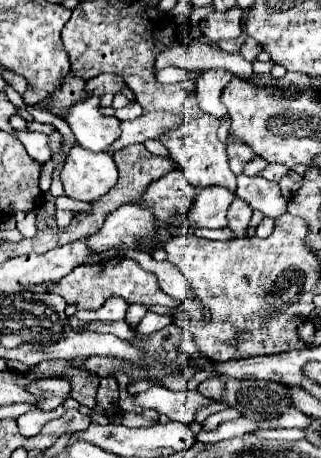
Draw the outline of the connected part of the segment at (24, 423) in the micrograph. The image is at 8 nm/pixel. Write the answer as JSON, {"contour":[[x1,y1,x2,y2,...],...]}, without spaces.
{"contour":[[56,408,52,412,40,412,40,410,32,410,32,412,26,412,24,416,20,416,16,422,18,422,18,428,20,428,20,434,24,436,36,436,36,432,48,422,48,420,54,420,54,418,60,418,64,414,64,408]]}

